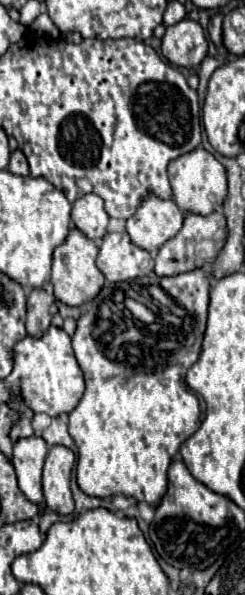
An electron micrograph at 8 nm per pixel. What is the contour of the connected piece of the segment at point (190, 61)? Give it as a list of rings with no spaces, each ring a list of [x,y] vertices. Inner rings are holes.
[[[194,20],[168,26],[162,38],[162,54],[180,68],[198,68],[208,54],[208,40],[202,26]]]

